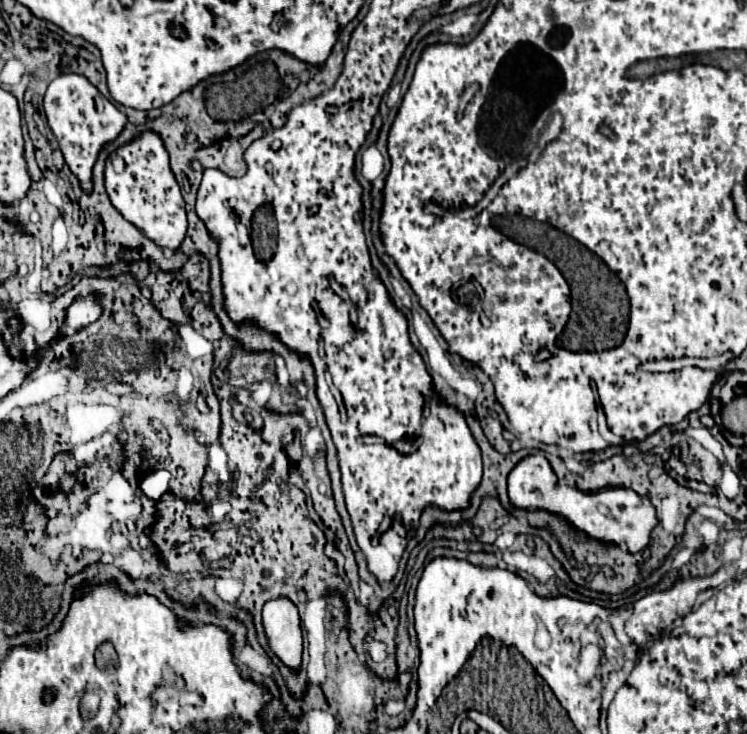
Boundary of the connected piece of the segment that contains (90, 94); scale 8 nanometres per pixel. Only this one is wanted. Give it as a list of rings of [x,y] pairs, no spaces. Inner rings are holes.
[[[60,74],[54,78],[44,96],[44,112],[48,126],[54,132],[64,160],[72,174],[78,178],[82,190],[92,194],[92,170],[106,144],[112,144],[122,130],[128,126],[128,116],[120,112],[110,100],[106,100],[96,86],[90,84],[86,76],[80,74]]]

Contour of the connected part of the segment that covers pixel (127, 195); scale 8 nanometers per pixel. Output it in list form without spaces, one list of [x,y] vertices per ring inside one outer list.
[[[146,132],[140,138],[136,138],[134,142],[122,146],[118,150],[118,154],[124,158],[126,168],[122,174],[118,174],[112,166],[112,162],[108,162],[106,166],[106,192],[114,204],[114,208],[128,220],[132,222],[136,228],[140,228],[140,232],[150,238],[156,246],[176,252],[186,236],[188,230],[188,220],[186,220],[186,202],[182,198],[180,186],[172,174],[170,162],[168,162],[168,152],[162,144],[162,140],[158,138],[158,134],[154,132]]]

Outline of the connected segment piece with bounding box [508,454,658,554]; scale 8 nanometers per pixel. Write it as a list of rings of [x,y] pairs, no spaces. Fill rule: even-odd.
[[[530,454],[514,466],[512,474],[508,476],[508,496],[514,508],[546,510],[564,518],[574,530],[586,532],[588,538],[608,546],[626,546],[630,554],[638,554],[648,546],[650,532],[658,524],[656,508],[648,500],[642,500],[632,488],[604,486],[596,492],[584,492],[558,484],[558,478],[544,454]]]

